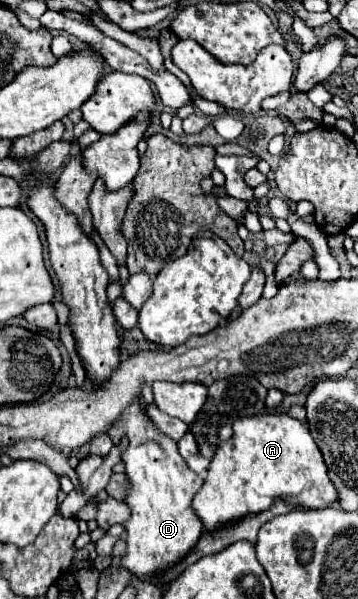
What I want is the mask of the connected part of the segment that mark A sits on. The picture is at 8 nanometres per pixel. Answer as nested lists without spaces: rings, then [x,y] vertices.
[[[268,413],[242,417],[234,421],[232,439],[218,445],[192,509],[204,529],[212,533],[246,515],[270,509],[278,499],[304,509],[322,509],[338,503],[338,491],[328,477],[318,445],[298,419]]]

